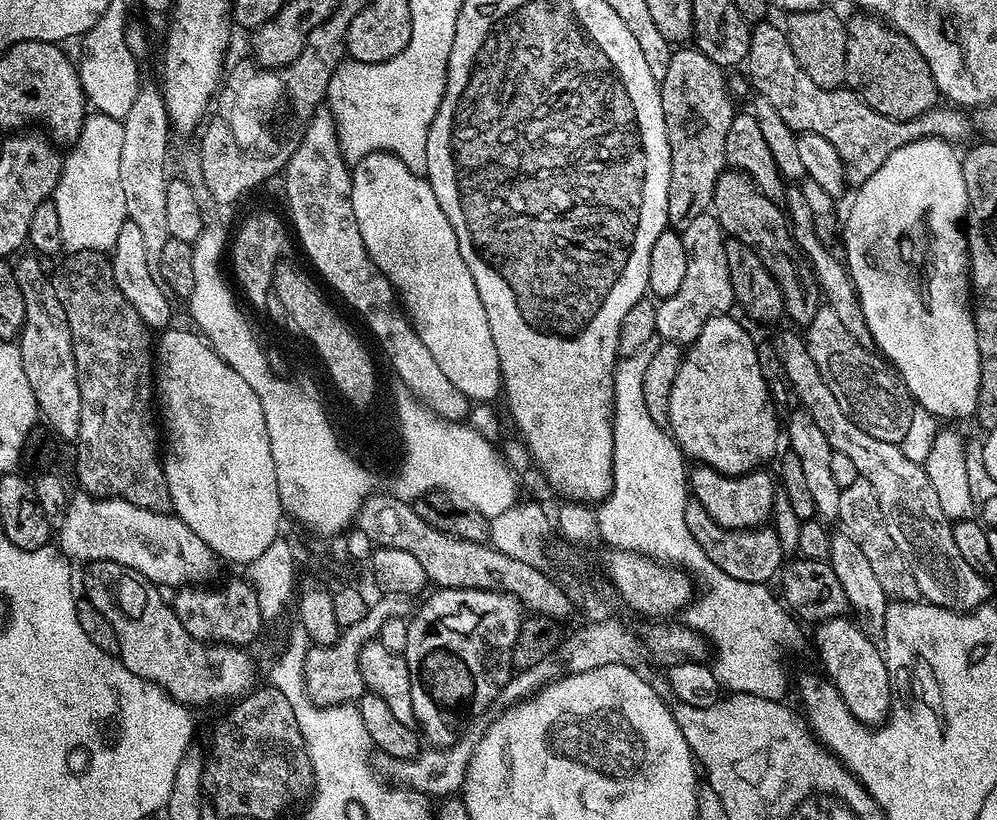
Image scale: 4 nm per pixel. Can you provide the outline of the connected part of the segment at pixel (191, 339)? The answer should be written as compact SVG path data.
M176 327L163 329L154 344L154 392L162 417L162 440L166 445L162 463L166 486L170 486L172 512L186 522L186 526L190 526L190 530L194 530L194 534L198 534L221 561L246 566L258 558L281 531L278 478L270 454L262 402L242 379L242 374L212 349L203 335Z

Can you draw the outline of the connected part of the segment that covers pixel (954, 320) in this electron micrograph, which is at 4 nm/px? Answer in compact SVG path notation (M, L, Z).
M915 140L890 154L886 162L866 182L859 185L856 201L848 212L848 217L842 220L842 236L844 232L843 259L846 261L848 277L854 282L858 302L862 306L862 314L866 318L866 326L872 335L873 345L879 350L884 360L899 373L904 384L908 387L909 394L919 407L934 414L941 421L956 422L963 416L971 417L976 411L978 402L978 389L980 388L980 355L978 354L978 338L976 337L976 318L973 305L970 303L970 261L968 258L968 238L962 221L968 211L968 195L966 194L966 182L960 165L961 157L956 156L957 149L946 140Z

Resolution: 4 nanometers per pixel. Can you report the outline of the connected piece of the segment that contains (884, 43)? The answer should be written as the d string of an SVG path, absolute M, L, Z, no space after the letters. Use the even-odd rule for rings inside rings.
M856 14L851 21L847 21L846 27L848 30L848 41L846 42L846 84L851 91L855 92L860 99L864 100L874 110L878 110L878 114L886 114L886 118L894 118L895 120L909 120L910 118L918 118L918 114L926 114L926 110L937 107L938 93L936 83L930 74L930 66L926 62L926 58L922 58L922 54L918 54L918 46L914 46L910 42L910 38L906 38L901 32L896 31L891 24L883 19L877 18L872 14Z

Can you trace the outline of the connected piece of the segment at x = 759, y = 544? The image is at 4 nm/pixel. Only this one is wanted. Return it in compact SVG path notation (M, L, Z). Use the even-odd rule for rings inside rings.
M687 499L685 502L685 518L687 529L694 534L695 541L705 550L706 555L719 570L732 579L748 583L768 584L777 579L786 553L782 550L782 542L778 542L776 529L771 526L761 526L751 530L738 528L723 528L706 514L702 502Z

